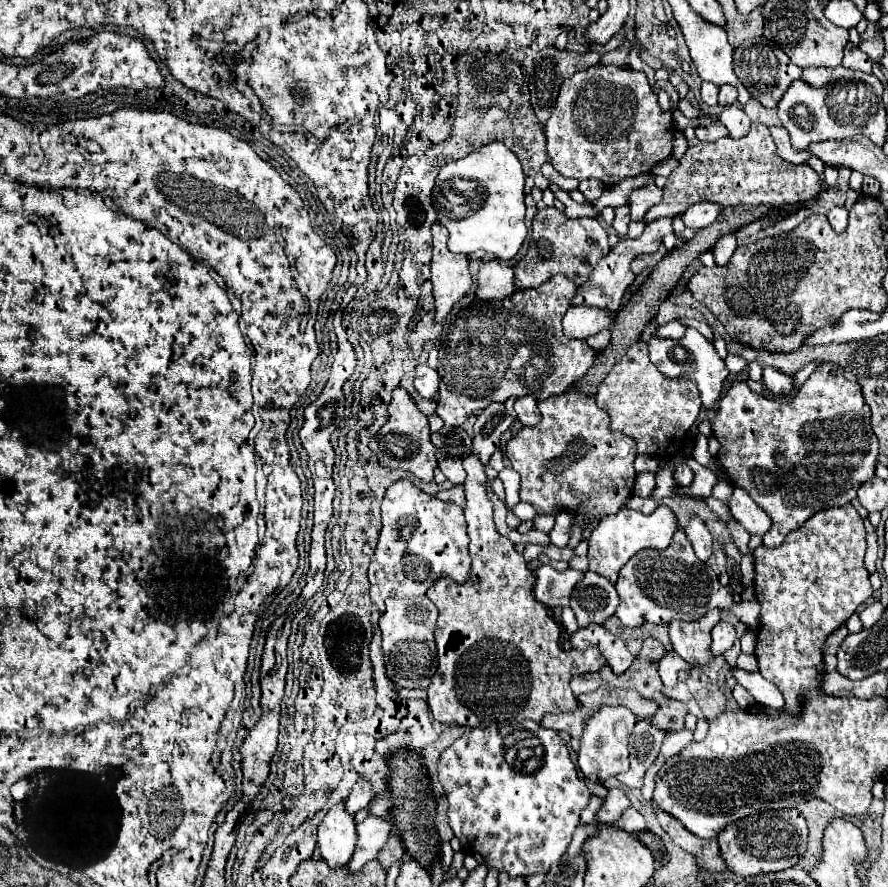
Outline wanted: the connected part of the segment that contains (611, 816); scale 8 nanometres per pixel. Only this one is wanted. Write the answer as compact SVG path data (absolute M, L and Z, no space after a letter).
M610 790L608 796L604 798L600 812L598 812L598 822L600 824L614 824L616 820L620 820L620 816L624 814L624 810L628 806L630 806L630 800L622 790Z

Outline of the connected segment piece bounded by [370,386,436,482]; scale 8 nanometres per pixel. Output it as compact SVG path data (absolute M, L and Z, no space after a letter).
M396 388L392 392L392 402L388 406L388 422L378 430L378 434L370 440L370 450L378 456L378 460L388 468L410 470L424 482L430 482L436 468L436 448L430 442L428 418L418 410L416 402L404 388Z

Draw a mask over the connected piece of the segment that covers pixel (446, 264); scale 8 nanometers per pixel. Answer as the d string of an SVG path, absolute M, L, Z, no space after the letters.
M436 222L432 226L434 236L434 254L432 254L432 284L434 284L434 302L436 302L436 322L440 322L452 306L472 290L472 276L468 270L468 256L452 254L446 246L448 230Z

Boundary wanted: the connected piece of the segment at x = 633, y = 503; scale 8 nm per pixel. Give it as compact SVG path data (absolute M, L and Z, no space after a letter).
M632 494L632 498L628 498L628 502L624 502L624 508L630 508L630 510L650 510L650 504L658 504L658 502L652 500L652 498L640 498L640 496Z

